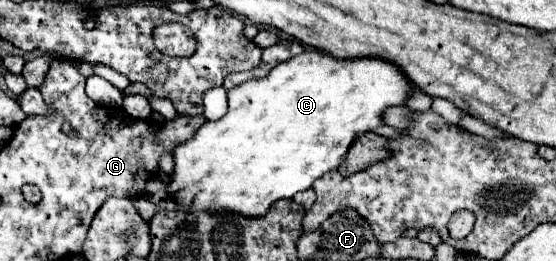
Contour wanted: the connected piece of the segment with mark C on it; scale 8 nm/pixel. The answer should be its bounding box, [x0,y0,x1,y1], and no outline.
[166,50,412,216]

